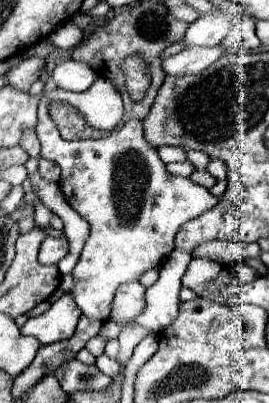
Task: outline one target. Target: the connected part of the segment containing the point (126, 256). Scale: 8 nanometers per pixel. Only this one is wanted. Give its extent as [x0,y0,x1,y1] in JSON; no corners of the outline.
[35,88,219,322]

